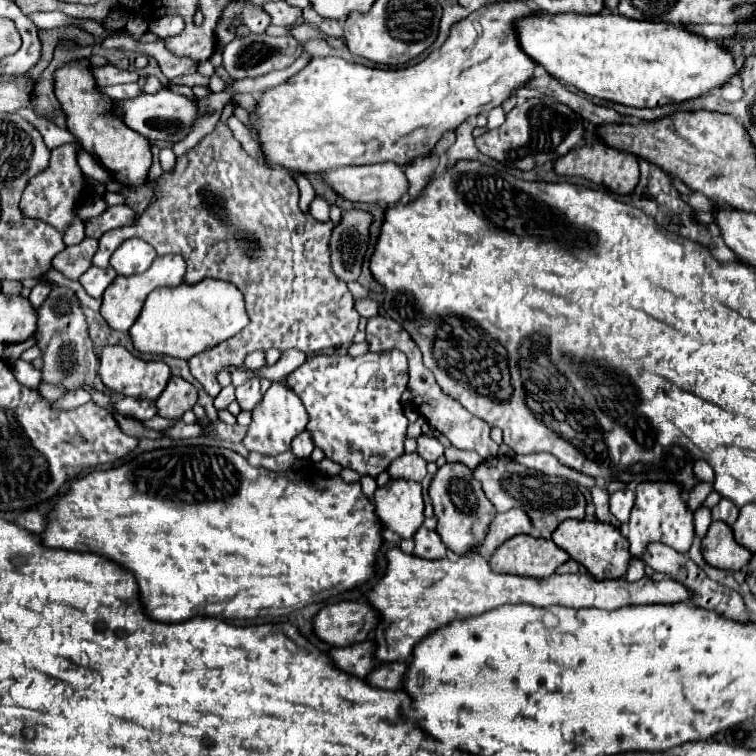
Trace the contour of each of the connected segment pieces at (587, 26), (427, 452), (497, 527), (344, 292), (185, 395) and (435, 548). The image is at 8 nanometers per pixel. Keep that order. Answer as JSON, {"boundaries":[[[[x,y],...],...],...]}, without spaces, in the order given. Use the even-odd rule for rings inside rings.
{"boundaries":[[[[540,12],[516,22],[516,34],[522,50],[534,58],[548,74],[562,80],[562,84],[576,86],[588,96],[618,102],[634,108],[656,108],[664,104],[680,104],[692,98],[700,98],[716,88],[722,88],[730,78],[738,76],[742,60],[736,60],[732,50],[724,48],[718,40],[708,40],[682,24],[670,22],[646,22],[628,20],[616,14],[548,14]]],[[[420,434],[420,436],[418,436],[418,454],[420,454],[426,462],[436,462],[438,456],[444,454],[444,446],[442,446],[442,442],[436,440],[434,436]]],[[[514,508],[514,510],[508,510],[504,514],[496,514],[494,520],[492,520],[492,524],[490,524],[490,528],[488,528],[486,538],[476,548],[476,552],[482,554],[484,558],[488,558],[508,538],[512,538],[516,534],[530,534],[530,532],[532,532],[530,518],[526,516],[524,510]]],[[[218,122],[216,130],[208,134],[200,146],[178,158],[170,174],[162,174],[158,178],[156,202],[142,212],[134,226],[114,228],[102,234],[98,240],[98,250],[92,258],[92,266],[106,268],[110,256],[124,240],[142,238],[154,246],[158,256],[180,254],[186,260],[186,284],[194,284],[204,278],[218,278],[232,282],[242,292],[250,324],[234,338],[214,346],[214,350],[206,350],[206,354],[196,354],[188,360],[192,376],[202,382],[208,396],[216,398],[220,392],[216,372],[224,370],[226,366],[242,366],[244,356],[254,350],[278,348],[280,352],[286,352],[296,348],[306,354],[316,354],[320,350],[352,342],[354,334],[358,332],[360,314],[354,310],[354,298],[346,288],[346,282],[336,278],[336,274],[330,270],[328,240],[332,226],[332,220],[320,222],[300,210],[298,186],[286,168],[270,168],[252,160],[244,152],[242,144],[234,138],[232,130]]],[[[172,376],[156,400],[158,414],[164,418],[182,418],[186,410],[190,410],[198,400],[198,390],[180,376]]],[[[420,526],[418,532],[414,534],[414,556],[418,558],[426,558],[426,560],[440,560],[446,558],[446,546],[440,540],[440,536],[432,530],[428,530],[426,526]]]]}

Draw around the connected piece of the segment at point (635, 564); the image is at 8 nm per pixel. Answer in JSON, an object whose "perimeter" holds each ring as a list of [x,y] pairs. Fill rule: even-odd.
{"perimeter":[[[632,558],[626,578],[632,582],[632,580],[638,580],[638,578],[642,578],[642,576],[644,576],[644,562],[642,562],[640,558]]]}

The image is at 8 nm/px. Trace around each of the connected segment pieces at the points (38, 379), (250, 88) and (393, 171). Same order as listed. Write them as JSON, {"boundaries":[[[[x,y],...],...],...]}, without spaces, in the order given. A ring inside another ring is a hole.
{"boundaries":[[[[24,360],[14,362],[14,374],[18,382],[22,382],[28,388],[38,388],[42,384],[42,372],[36,370],[30,362],[24,362]]],[[[308,52],[302,54],[302,58],[298,58],[290,68],[286,70],[280,70],[280,72],[270,72],[266,76],[260,76],[260,78],[246,78],[246,80],[238,80],[234,82],[234,92],[250,92],[250,94],[262,94],[264,90],[268,88],[274,88],[282,82],[286,82],[288,78],[292,78],[294,74],[298,74],[304,66],[308,66],[308,62],[312,60],[312,56]]],[[[394,162],[336,168],[336,170],[330,170],[326,174],[326,180],[338,194],[342,194],[344,198],[348,198],[352,202],[376,202],[376,204],[384,204],[386,202],[388,206],[398,202],[410,188],[404,170],[398,164],[394,164]]]]}

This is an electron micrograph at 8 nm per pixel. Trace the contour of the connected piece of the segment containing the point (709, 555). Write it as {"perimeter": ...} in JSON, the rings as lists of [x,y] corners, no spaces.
{"perimeter":[[[712,522],[702,540],[702,556],[716,568],[740,570],[748,564],[752,552],[734,540],[732,528],[726,522]]]}

